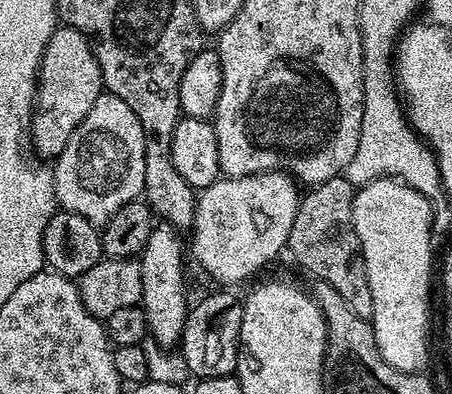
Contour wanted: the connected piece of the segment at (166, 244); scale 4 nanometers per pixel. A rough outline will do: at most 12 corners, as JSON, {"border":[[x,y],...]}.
{"border":[[155,223],[137,257],[149,339],[179,347],[184,240]]}

